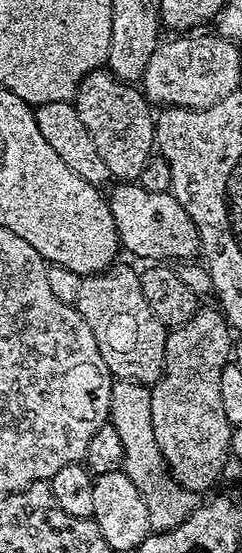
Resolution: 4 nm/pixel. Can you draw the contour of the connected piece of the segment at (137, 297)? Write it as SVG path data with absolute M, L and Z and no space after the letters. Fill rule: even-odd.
M121 263L87 276L78 293L76 308L79 316L92 331L100 359L111 378L153 387L162 378L166 362L166 326L161 325L148 311L140 276Z

